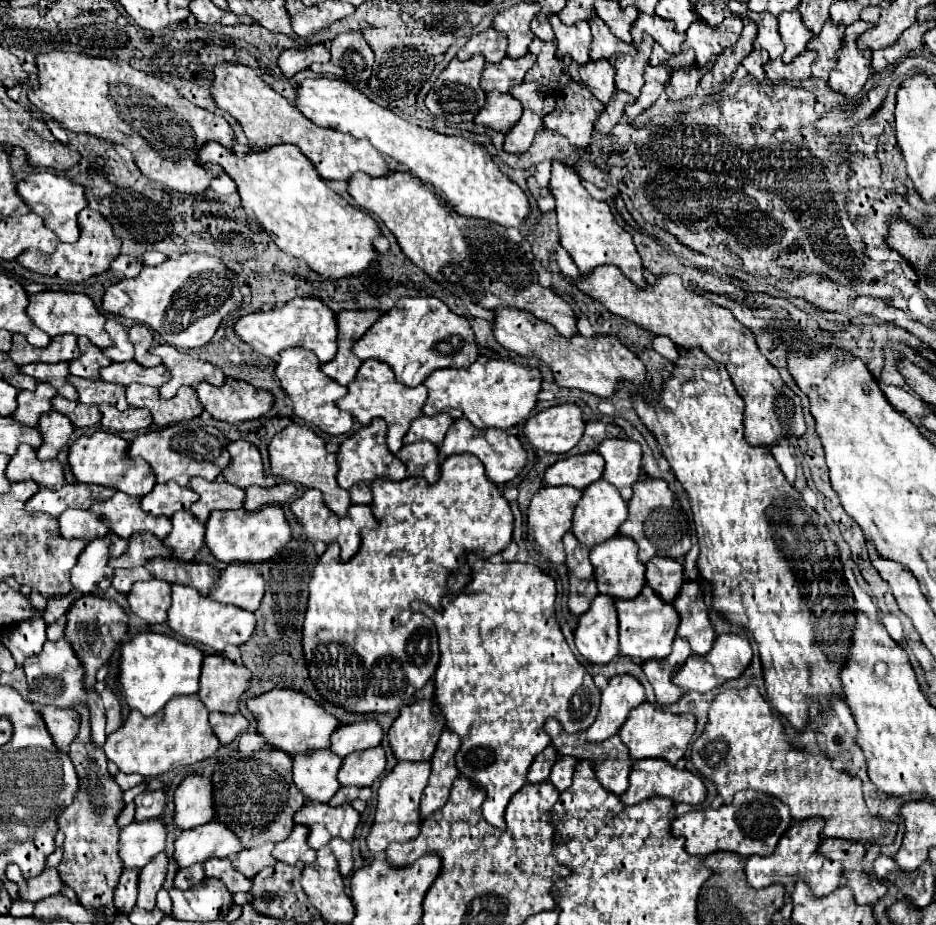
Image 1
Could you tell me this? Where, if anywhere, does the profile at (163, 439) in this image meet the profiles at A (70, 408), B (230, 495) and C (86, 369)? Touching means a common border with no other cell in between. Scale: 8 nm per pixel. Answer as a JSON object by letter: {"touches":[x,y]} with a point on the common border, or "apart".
{"A":"apart","B":{"touches":[203,478]},"C":"apart"}

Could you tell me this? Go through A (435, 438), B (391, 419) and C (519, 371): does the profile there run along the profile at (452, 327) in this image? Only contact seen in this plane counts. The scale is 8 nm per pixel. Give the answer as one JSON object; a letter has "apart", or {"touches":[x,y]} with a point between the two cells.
{"A":"apart","B":{"touches":[392,372]},"C":{"touches":[448,367]}}

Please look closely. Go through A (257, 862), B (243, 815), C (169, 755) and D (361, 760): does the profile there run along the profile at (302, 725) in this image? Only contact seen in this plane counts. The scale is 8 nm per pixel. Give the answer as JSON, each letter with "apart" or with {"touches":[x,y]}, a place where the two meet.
{"A":"apart","B":{"touches":[280,749]},"C":"apart","D":"apart"}

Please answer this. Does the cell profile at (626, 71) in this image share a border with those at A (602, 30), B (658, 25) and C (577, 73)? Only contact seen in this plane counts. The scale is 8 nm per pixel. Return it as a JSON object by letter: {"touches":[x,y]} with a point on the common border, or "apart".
{"A":{"touches":[624,52]},"B":{"touches":[647,36]},"C":{"touches":[615,73]}}

